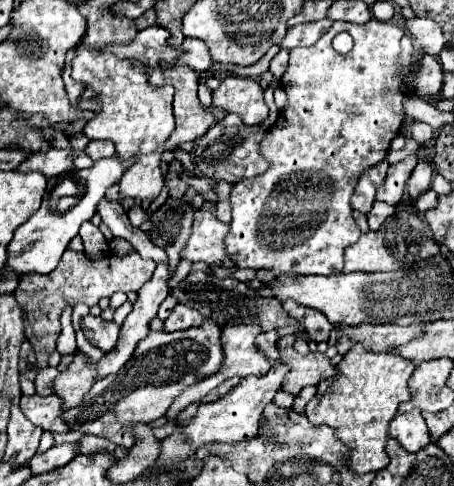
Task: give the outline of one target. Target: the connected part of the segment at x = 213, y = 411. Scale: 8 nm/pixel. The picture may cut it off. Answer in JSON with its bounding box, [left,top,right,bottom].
[154,362,288,470]

